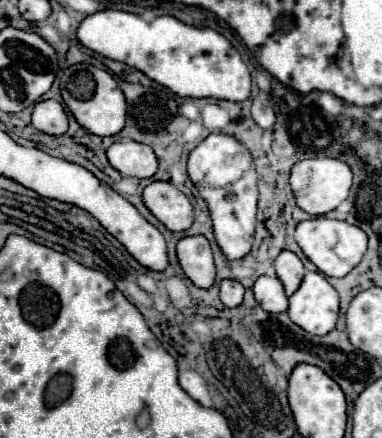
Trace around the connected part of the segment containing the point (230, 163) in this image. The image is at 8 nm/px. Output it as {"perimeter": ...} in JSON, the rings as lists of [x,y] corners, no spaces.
{"perimeter":[[[210,133],[188,157],[188,175],[198,187],[200,195],[206,199],[210,217],[214,223],[214,235],[228,259],[242,259],[254,237],[256,223],[256,171],[252,165],[250,151],[238,143],[236,137],[224,133]]]}

